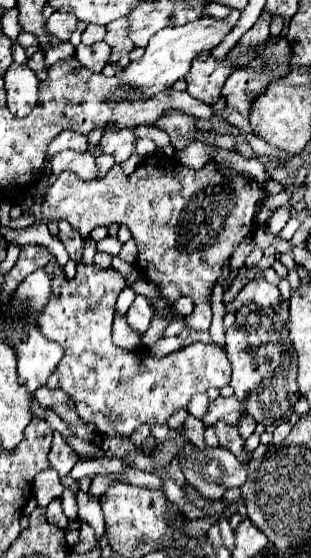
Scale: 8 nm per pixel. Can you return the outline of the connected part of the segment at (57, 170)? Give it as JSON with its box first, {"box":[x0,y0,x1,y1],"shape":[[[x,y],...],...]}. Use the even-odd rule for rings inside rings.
{"box":[51,150,99,180],"shape":[[[73,150],[59,152],[51,162],[51,170],[55,176],[61,174],[63,170],[71,170],[81,180],[93,180],[97,178],[97,172],[99,172],[95,164],[95,156],[91,152],[73,152]]]}

